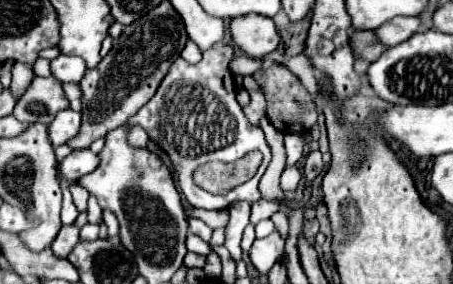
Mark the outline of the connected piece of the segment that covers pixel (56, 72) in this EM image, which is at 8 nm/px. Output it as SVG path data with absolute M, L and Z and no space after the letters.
M59 55L57 59L51 61L51 71L53 71L53 77L57 77L61 83L79 83L87 67L83 59L75 55Z

